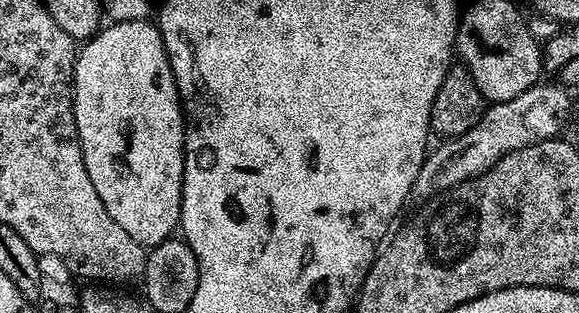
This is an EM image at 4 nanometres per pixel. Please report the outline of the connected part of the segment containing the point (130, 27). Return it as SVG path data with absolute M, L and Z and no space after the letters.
M116 21L100 28L99 32L78 50L75 58L75 122L79 132L79 142L83 148L85 171L89 171L89 179L93 179L93 187L97 187L97 195L101 195L101 203L105 203L105 211L121 223L121 228L137 243L144 247L154 247L172 236L171 232L179 229L179 212L183 202L183 134L185 132L185 114L179 100L179 88L175 86L175 76L165 51L163 36L159 34L158 24L145 21Z

